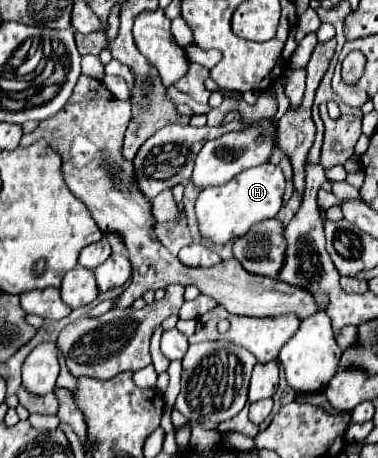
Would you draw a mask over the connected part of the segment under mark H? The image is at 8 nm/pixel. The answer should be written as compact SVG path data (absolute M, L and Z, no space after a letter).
M260 164L236 174L228 184L206 188L196 200L196 220L200 236L214 246L224 246L244 236L254 224L274 218L282 206L284 176L274 164Z

